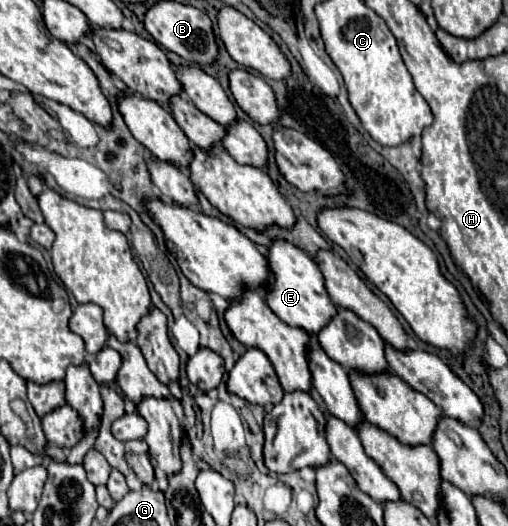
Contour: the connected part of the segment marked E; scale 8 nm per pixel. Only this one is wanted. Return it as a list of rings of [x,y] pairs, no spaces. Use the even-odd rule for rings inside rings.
[[[273,240],[265,258],[269,266],[269,282],[263,286],[261,294],[269,308],[289,326],[297,326],[317,334],[337,310],[335,304],[329,300],[329,294],[323,286],[323,274],[315,260],[301,248],[285,240]]]

